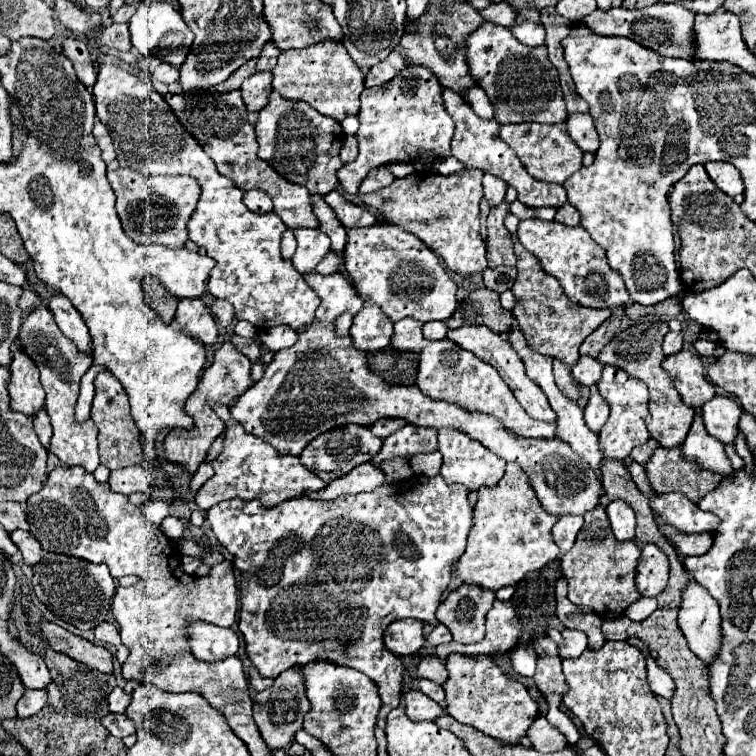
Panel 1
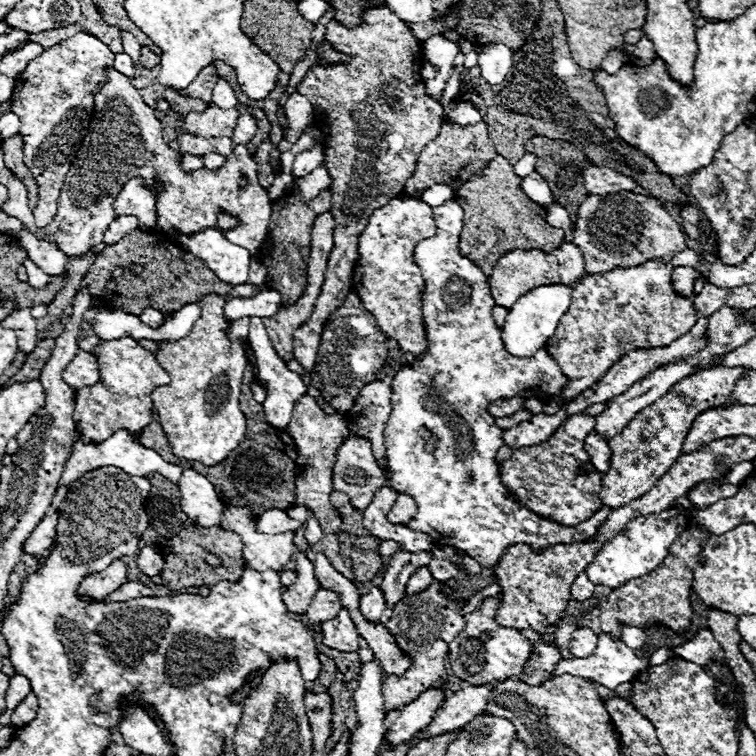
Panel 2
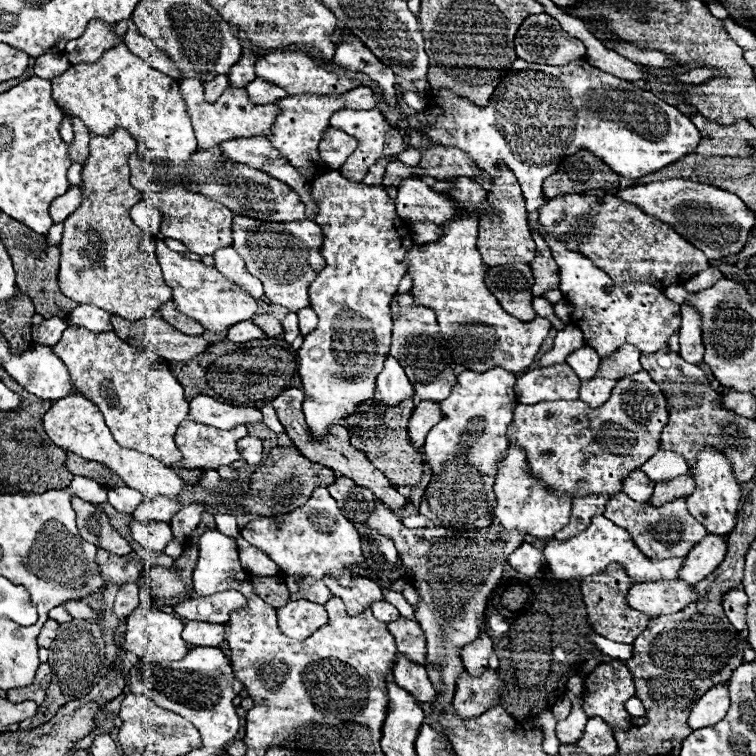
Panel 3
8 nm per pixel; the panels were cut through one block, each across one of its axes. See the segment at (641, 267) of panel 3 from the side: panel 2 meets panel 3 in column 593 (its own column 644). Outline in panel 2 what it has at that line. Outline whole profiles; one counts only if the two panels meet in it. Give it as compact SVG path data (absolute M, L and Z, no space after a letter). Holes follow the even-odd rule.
M634 192L616 194L592 194L578 208L574 220L574 244L582 248L586 260L586 274L604 274L614 268L628 268L644 264L652 258L664 258L666 262L686 248L686 234L670 212L652 196Z

